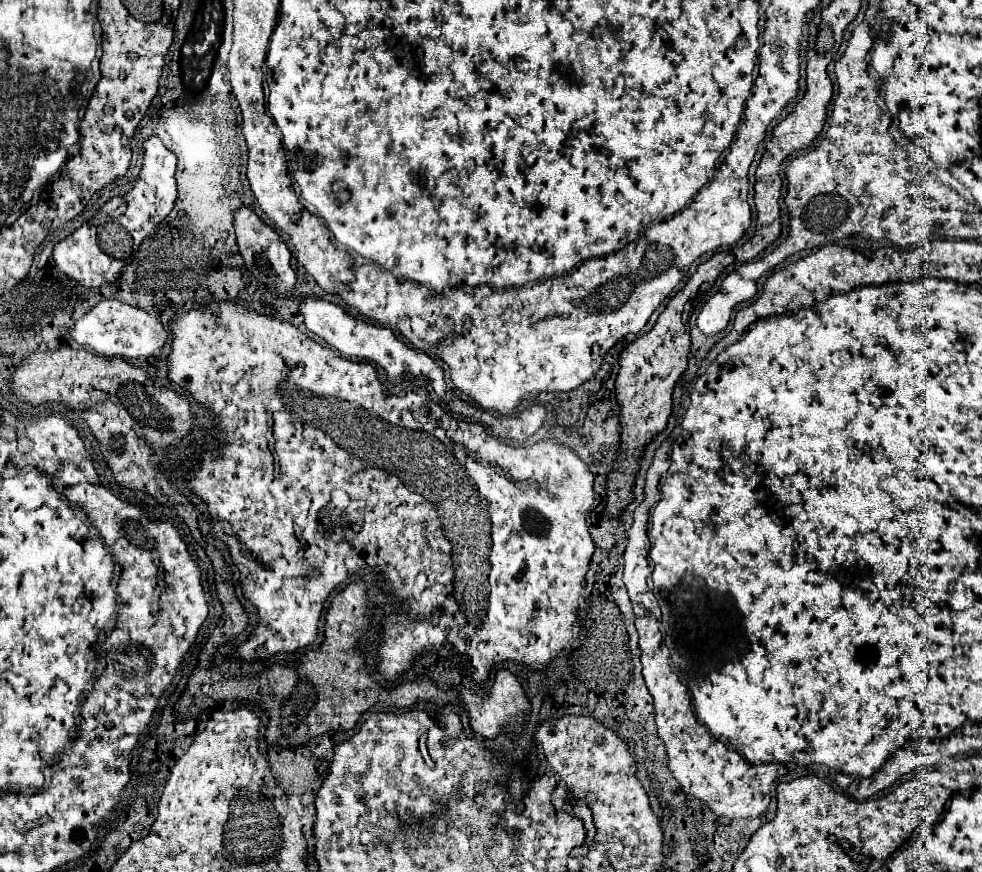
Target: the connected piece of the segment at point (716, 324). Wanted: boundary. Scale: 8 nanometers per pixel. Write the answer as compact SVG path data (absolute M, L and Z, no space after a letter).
M729 273L723 279L721 289L701 307L697 315L697 327L705 335L715 335L723 331L731 319L731 311L737 303L749 301L757 293L753 281L745 281L739 273Z

